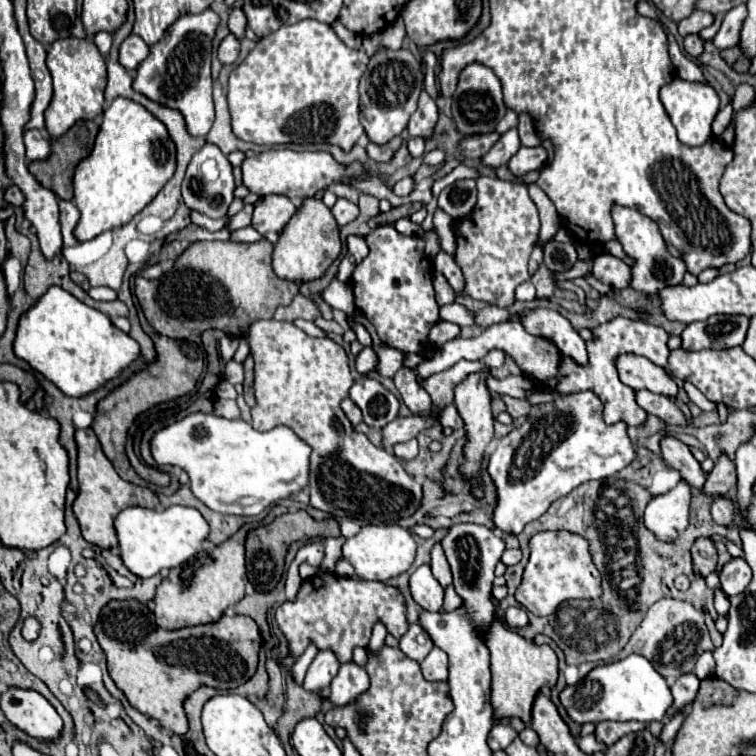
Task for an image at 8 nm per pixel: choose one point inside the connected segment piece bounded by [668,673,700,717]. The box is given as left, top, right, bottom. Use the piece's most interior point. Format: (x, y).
(684, 690)

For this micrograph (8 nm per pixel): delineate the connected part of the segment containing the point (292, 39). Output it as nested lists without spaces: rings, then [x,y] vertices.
[[[304,19],[280,27],[258,41],[230,75],[228,107],[234,135],[258,145],[332,143],[350,151],[364,133],[358,119],[358,79],[366,63],[366,51],[344,45],[326,23]]]

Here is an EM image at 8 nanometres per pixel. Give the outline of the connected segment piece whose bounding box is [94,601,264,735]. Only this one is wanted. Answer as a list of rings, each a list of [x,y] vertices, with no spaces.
[[[110,601],[100,613],[100,621],[94,627],[94,633],[108,657],[108,673],[118,689],[124,691],[130,705],[140,713],[156,719],[164,729],[176,735],[184,735],[188,731],[184,701],[192,695],[192,691],[196,691],[200,685],[214,689],[236,689],[238,685],[244,685],[256,673],[258,653],[264,643],[260,627],[250,617],[222,615],[218,623],[166,631],[148,623],[148,607],[144,609],[140,601]]]

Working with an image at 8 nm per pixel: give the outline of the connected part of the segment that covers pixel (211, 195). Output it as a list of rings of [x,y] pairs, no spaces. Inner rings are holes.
[[[204,145],[190,161],[188,165],[188,171],[186,171],[186,177],[182,181],[182,197],[184,197],[184,203],[188,209],[192,211],[198,211],[198,213],[204,213],[212,219],[220,219],[220,217],[226,217],[228,213],[228,207],[234,199],[234,189],[236,189],[236,183],[234,183],[234,175],[232,175],[232,165],[228,161],[228,157],[216,147],[216,145]],[[206,161],[214,161],[216,163],[216,173],[208,175],[204,171],[204,163]]]

